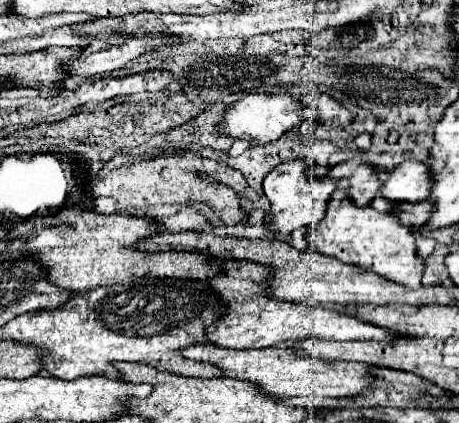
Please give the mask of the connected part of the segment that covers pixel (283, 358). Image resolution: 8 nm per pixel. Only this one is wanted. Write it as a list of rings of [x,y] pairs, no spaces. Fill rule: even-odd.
[[[200,343],[186,347],[184,357],[194,361],[208,361],[222,369],[224,377],[250,379],[262,387],[262,391],[276,397],[356,397],[362,395],[368,387],[374,387],[376,375],[372,365],[364,363],[336,363],[322,361],[310,355],[298,355],[294,347],[266,347],[252,351],[228,351],[224,347],[212,347],[210,343]]]

